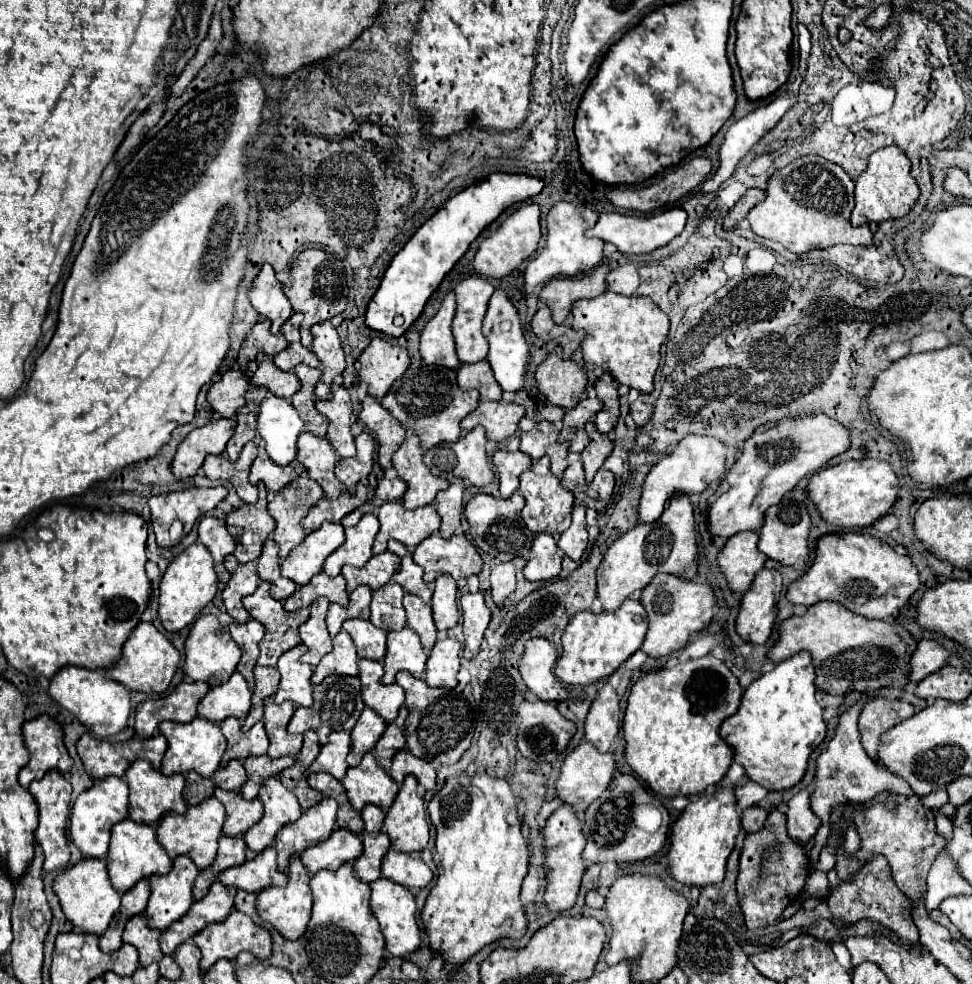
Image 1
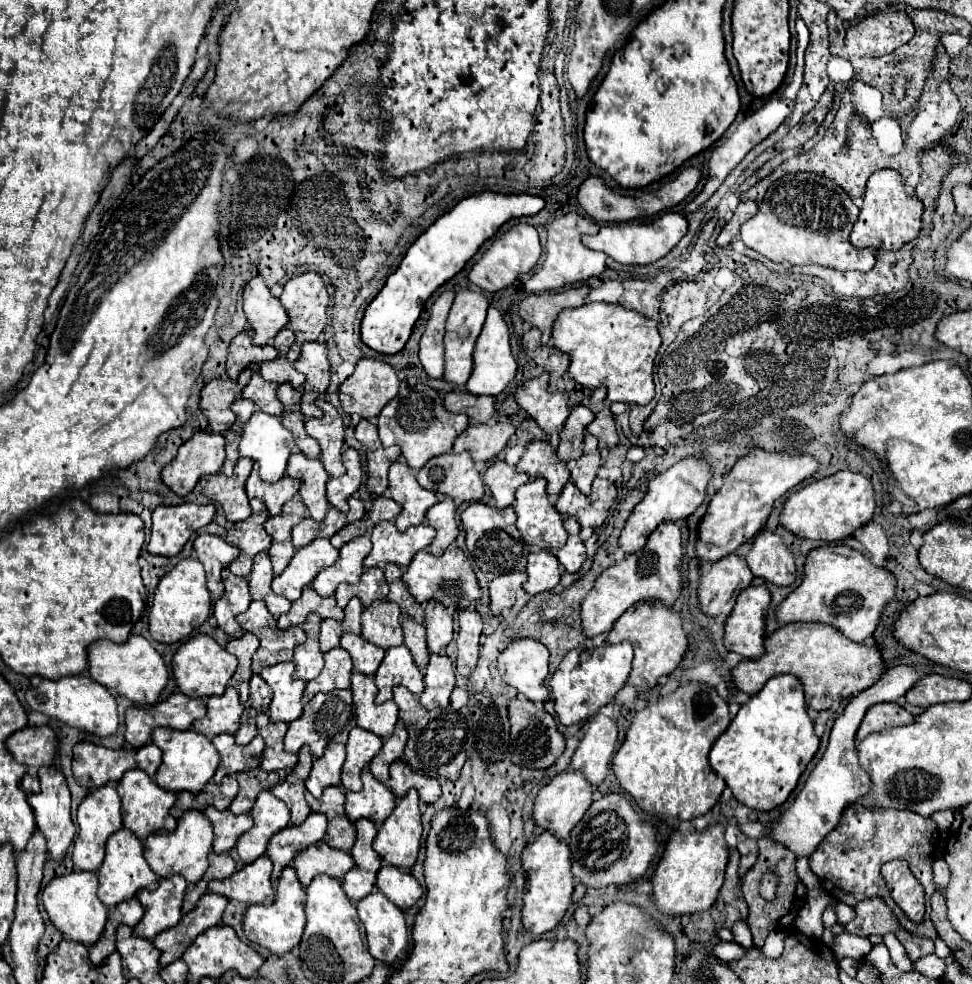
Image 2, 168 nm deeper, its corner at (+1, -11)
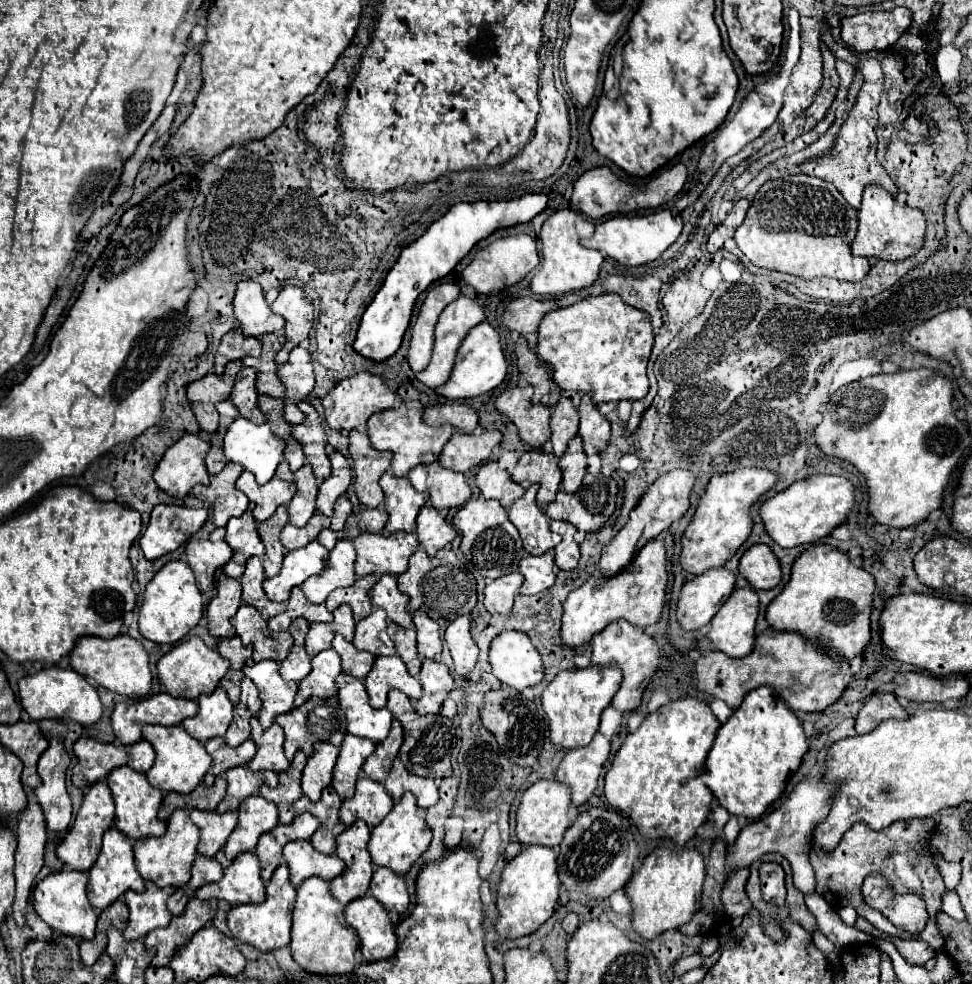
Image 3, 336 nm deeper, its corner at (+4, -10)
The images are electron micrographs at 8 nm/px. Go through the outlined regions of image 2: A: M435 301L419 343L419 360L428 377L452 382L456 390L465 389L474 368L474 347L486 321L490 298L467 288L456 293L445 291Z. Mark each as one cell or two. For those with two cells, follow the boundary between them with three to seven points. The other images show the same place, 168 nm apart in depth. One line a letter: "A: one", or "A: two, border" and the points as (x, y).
A: two, border (455, 293), (444, 325), (442, 339), (444, 349), (443, 377)

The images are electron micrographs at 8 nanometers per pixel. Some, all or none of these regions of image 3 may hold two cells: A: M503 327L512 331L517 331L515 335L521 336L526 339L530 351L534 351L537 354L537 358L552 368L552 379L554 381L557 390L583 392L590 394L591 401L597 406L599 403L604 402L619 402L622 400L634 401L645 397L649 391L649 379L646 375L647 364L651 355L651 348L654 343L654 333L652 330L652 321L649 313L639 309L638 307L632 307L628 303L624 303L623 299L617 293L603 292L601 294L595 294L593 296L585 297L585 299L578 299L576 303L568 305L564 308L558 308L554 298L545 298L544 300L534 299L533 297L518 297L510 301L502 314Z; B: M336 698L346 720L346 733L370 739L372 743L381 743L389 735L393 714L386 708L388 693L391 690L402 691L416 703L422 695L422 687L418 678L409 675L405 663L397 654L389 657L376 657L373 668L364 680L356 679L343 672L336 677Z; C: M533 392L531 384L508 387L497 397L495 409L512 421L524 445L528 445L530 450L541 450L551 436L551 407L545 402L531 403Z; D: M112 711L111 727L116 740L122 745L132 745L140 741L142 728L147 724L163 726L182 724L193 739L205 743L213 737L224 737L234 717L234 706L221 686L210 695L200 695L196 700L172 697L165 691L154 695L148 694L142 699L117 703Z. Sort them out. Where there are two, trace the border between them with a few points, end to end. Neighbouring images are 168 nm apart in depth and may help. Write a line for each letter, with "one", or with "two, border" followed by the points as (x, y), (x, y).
A: two, border (558, 308), (549, 310), (538, 322), (536, 352)
B: two, border (364, 680), (363, 685), (368, 702), (374, 708), (385, 708)
C: one
D: two, border (196, 700), (197, 709), (195, 714), (185, 718), (182, 723)

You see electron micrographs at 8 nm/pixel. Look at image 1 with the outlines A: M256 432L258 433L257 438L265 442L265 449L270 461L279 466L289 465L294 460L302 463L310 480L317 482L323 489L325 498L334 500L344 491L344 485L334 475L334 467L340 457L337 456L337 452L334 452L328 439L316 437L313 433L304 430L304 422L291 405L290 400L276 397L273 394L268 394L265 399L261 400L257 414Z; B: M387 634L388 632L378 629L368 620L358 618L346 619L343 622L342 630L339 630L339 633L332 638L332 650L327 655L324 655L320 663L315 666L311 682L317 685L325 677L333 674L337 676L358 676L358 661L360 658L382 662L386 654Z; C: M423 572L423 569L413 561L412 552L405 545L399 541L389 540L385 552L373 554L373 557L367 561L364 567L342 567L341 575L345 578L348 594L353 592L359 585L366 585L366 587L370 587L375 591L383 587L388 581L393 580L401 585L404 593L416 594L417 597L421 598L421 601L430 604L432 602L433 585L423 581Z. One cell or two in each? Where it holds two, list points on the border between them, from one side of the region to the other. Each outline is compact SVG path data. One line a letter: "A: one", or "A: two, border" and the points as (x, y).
A: two, border (304, 431), (298, 436), (296, 441), (296, 459)
B: two, border (342, 630), (350, 636), (355, 646), (356, 654), (360, 657)
C: two, border (386, 550), (393, 552), (400, 559), (391, 577), (392, 579)

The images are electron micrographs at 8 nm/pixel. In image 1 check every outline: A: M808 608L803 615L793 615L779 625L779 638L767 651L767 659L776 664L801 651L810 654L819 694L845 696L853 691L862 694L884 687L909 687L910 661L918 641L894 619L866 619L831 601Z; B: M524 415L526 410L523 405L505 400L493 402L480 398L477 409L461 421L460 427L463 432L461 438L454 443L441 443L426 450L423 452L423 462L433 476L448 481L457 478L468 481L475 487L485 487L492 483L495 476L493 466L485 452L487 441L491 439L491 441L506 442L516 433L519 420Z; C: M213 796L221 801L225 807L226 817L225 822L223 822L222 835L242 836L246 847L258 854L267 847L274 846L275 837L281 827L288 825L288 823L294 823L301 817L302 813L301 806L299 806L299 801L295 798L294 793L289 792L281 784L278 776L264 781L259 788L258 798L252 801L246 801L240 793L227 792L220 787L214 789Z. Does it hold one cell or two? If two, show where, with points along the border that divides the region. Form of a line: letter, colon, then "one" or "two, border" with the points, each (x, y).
A: one
B: two, border (463, 433), (479, 424), (484, 429), (484, 435), (488, 439)
C: two, border (258, 797), (263, 813), (258, 821), (251, 825), (242, 835)

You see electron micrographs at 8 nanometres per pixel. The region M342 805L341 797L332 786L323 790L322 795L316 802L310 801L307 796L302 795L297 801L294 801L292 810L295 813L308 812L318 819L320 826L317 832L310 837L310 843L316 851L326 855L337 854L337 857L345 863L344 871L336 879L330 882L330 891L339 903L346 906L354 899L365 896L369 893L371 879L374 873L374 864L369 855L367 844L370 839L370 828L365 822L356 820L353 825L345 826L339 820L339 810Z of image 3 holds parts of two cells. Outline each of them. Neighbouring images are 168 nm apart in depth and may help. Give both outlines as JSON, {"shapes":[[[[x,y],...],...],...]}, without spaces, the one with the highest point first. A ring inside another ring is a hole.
{"shapes":[[[[332,786],[325,788],[316,802],[310,801],[305,795],[294,801],[292,810],[295,813],[308,812],[319,821],[317,832],[310,837],[314,850],[326,855],[335,854],[336,837],[346,829],[345,824],[339,820],[341,805],[341,797]]],[[[360,820],[346,826],[336,837],[335,854],[345,863],[345,868],[330,882],[329,889],[344,906],[369,893],[375,868],[367,849],[369,839],[370,828]]]]}

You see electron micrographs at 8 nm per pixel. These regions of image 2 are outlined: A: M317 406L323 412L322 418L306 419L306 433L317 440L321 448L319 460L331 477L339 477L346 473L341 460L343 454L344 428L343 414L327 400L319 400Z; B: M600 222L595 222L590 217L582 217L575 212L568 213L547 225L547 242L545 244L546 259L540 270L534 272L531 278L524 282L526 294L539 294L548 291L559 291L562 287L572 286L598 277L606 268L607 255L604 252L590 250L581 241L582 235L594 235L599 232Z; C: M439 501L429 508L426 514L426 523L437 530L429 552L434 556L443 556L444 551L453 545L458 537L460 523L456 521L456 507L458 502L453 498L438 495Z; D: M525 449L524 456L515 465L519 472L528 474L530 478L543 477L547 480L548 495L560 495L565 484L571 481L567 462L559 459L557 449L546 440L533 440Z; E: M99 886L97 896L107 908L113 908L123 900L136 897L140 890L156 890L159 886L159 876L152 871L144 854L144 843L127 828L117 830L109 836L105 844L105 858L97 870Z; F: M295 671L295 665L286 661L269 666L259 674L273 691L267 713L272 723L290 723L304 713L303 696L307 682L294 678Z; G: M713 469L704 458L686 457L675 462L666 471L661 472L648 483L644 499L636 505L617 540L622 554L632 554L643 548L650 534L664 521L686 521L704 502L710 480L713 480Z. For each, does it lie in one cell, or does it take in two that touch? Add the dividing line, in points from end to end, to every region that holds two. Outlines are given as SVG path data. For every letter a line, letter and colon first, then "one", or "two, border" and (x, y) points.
A: one
B: one
C: one
D: one
E: one
F: one
G: one

